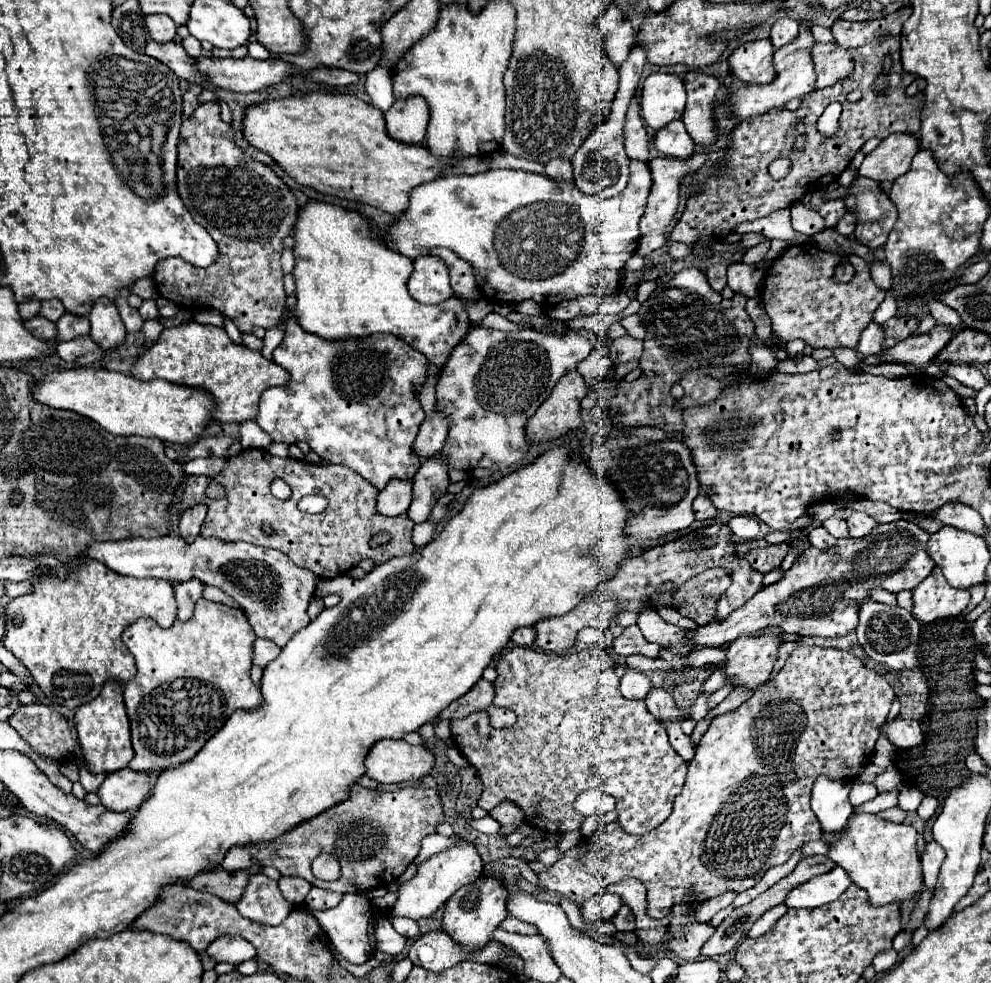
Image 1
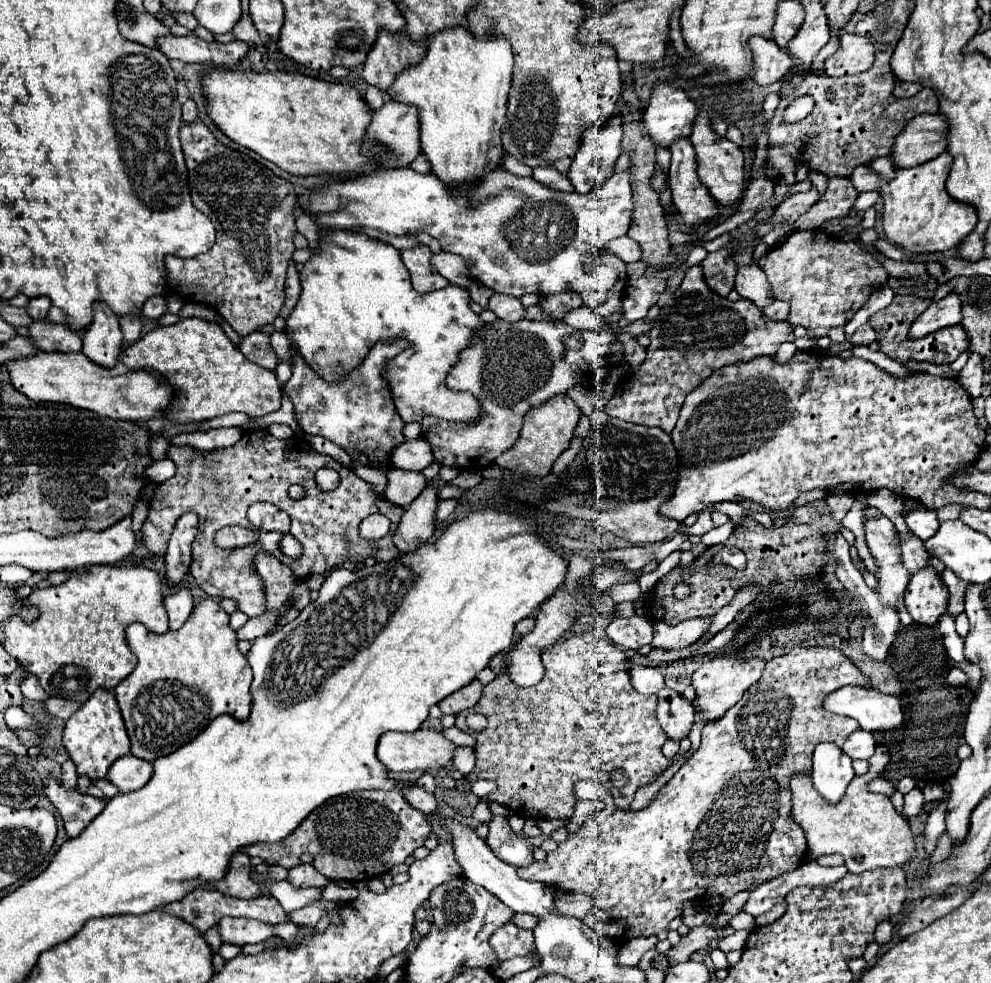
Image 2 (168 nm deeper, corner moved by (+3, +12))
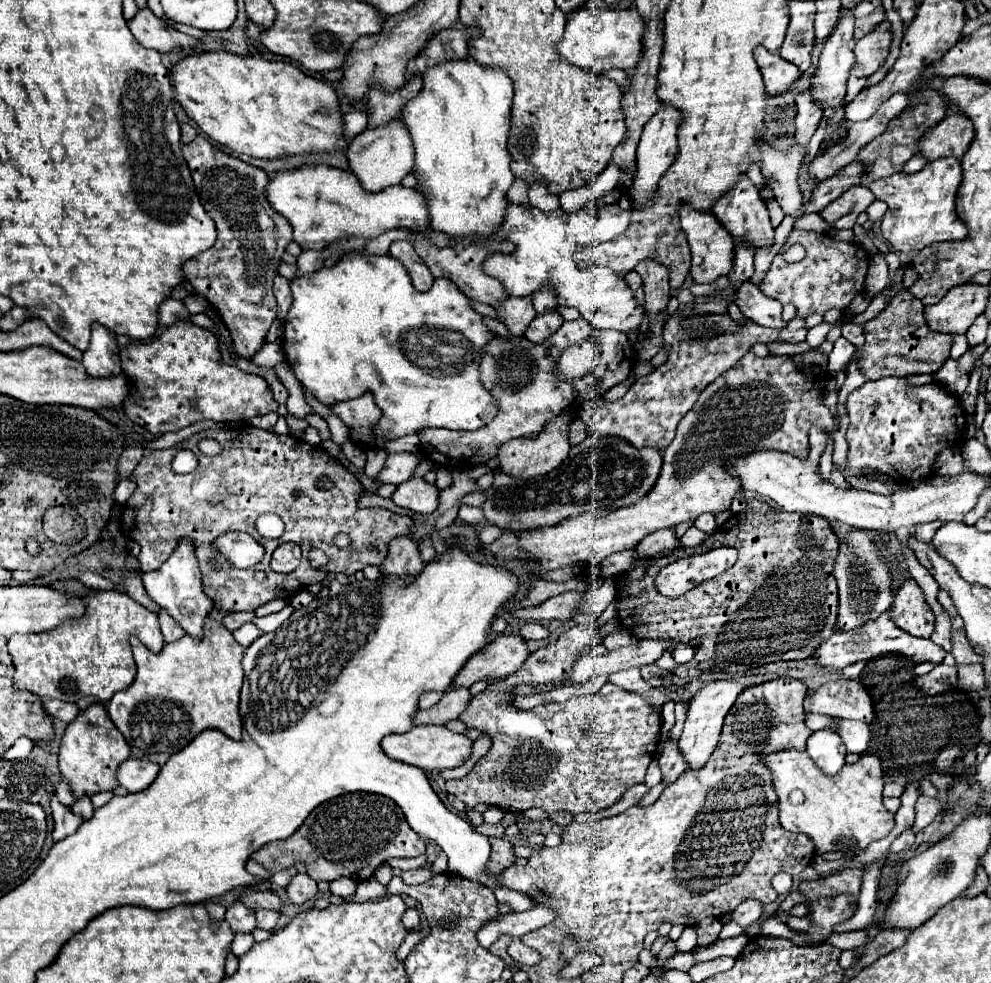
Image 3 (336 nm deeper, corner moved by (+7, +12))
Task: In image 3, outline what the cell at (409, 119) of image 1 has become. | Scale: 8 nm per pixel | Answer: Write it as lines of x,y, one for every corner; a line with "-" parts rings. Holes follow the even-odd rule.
396,119
384,127
366,129
362,135
358,135
348,145
346,157
350,163
350,171
358,177
360,185
368,193
376,193
376,191
382,191
390,185
400,185
400,181
412,171
412,167
414,167
414,143
410,139
406,125
400,119

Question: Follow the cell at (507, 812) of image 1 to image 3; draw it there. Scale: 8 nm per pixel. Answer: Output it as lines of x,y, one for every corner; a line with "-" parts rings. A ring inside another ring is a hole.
506,837
490,839
490,845
492,845
492,855
488,859
488,873
490,875
502,873
504,869
508,869
510,865
516,863
514,847
512,847
512,843

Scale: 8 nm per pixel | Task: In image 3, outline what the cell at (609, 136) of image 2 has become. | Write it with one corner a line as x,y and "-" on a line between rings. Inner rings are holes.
580,187
574,191
564,191
560,195
560,207
562,211
578,211
580,207
584,207
588,201
592,199
592,187

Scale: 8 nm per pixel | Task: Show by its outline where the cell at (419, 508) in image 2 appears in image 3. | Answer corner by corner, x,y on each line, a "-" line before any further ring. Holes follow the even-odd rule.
410,535
406,537
396,537
392,539
388,547
388,555
384,563
380,565
380,575
382,577
400,577
400,579
416,579
422,571
422,561
420,561
420,551
418,545

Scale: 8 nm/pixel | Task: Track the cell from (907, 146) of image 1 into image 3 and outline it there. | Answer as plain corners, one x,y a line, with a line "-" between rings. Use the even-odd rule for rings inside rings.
950,113
944,121
940,121
932,131
920,139
920,153
928,161
936,161
940,157
956,157
962,159
964,151
972,145
974,127
972,121
964,113

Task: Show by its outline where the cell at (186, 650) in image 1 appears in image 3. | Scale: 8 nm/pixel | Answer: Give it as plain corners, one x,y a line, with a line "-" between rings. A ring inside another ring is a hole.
208,619
204,625
204,639
198,641
198,639
192,639
190,635
184,635
182,639
164,645
160,653
148,651
136,637
130,639
130,645
138,667
136,679
130,685
130,689
116,693
108,701
106,711
112,723
128,741
132,749
132,757
148,759
152,763
164,765
170,755
184,749
198,733
206,729
218,729
234,741
242,739
242,719
238,713
238,699
240,699
240,687
244,681
244,671
240,663
244,655
244,647
240,647
234,641
232,633
222,623

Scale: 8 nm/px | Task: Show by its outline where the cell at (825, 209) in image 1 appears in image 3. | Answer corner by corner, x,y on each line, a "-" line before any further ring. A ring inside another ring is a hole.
852,187
840,199
830,203
820,215
836,229
852,229
858,215
866,211
874,199
876,197
868,187

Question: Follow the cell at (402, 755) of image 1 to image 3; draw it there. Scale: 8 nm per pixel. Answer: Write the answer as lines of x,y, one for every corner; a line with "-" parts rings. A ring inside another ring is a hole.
414,725
406,733
400,733
400,735
396,733
396,735
388,735
382,739
382,749
386,755
390,755
392,759
398,759
402,763
416,765
424,771
434,771
434,769
442,771
442,769
460,767
464,761
470,759
472,745
474,745
474,741
468,739
464,733
454,733
440,725

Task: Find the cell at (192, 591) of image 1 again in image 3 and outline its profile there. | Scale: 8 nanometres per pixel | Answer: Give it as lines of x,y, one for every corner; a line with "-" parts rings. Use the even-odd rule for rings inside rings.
164,609
158,615
160,615
160,627
162,627
162,635
164,635
166,643
172,643
172,641
184,637
184,629
178,625
176,619
172,619

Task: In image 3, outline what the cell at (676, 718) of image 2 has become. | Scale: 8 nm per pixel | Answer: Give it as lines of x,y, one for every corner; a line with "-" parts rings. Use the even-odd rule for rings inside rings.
664,741
662,747
664,747
664,751
658,757
658,763
660,763
660,769
662,769
662,783
670,785
686,771
686,765
684,765
684,759
682,759
676,743

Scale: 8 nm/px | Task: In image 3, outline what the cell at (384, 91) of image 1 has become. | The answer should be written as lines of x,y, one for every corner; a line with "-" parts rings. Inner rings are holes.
354,107
350,113
344,115
344,139
348,139
348,143
360,135
368,125
368,117
360,107

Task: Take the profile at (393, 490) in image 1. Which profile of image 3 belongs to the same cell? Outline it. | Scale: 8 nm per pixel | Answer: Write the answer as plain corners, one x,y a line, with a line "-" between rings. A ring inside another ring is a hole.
408,479
396,487
392,501
416,513
434,513
438,509
438,487
426,483
424,479

